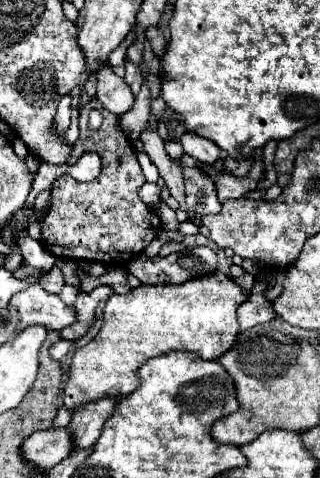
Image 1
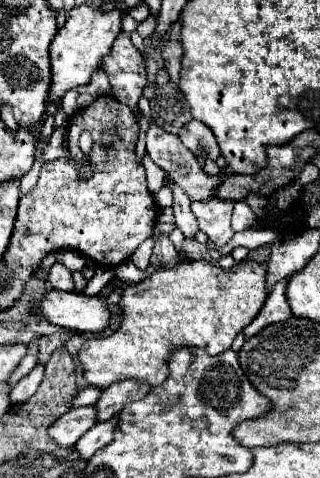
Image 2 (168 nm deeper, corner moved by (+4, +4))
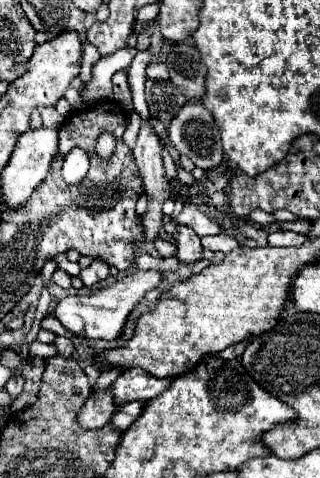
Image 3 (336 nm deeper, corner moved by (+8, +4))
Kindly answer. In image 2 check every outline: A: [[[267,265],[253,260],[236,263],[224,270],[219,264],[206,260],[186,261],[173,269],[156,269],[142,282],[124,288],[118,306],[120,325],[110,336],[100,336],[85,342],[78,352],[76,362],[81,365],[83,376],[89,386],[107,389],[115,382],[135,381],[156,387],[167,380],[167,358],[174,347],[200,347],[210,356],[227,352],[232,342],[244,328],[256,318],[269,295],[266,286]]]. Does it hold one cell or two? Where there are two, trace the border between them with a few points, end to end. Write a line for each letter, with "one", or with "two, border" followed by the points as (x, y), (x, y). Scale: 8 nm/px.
A: one

